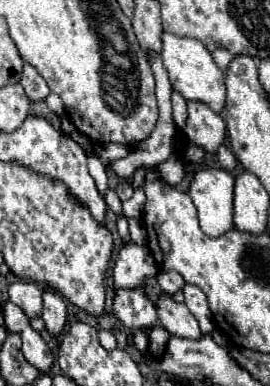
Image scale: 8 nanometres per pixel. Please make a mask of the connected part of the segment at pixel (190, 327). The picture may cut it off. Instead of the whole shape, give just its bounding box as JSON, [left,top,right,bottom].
[157,295,203,339]

